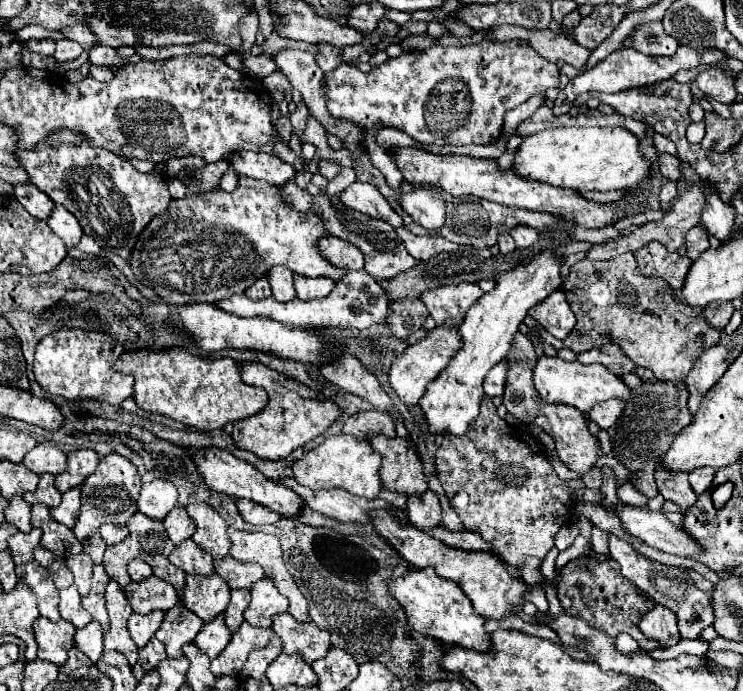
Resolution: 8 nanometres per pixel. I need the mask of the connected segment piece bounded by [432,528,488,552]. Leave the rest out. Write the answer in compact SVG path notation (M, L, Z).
M446 528L440 530L432 530L434 538L440 538L446 546L454 546L454 548L462 548L462 550L488 550L488 544L474 532L448 532Z

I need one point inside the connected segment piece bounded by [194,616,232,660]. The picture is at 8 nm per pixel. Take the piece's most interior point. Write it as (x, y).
(214, 637)

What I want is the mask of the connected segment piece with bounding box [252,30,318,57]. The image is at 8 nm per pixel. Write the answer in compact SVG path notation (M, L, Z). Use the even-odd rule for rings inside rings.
M276 30L262 42L262 44L254 44L252 46L252 54L276 54L282 48L298 48L298 50L309 51L315 57L318 54L318 47L314 44L303 41L284 40L276 34Z

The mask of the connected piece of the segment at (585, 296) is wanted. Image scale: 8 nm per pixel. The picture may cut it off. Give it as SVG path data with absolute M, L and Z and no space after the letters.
M632 252L604 262L592 262L588 258L576 262L570 268L570 274L562 286L568 304L576 314L576 326L572 334L568 334L568 338L564 340L564 346L580 354L596 348L598 344L616 342L624 350L624 354L628 354L638 366L650 368L658 380L676 380L676 378L684 380L692 370L694 362L698 360L698 356L708 346L716 346L720 342L722 330L706 322L704 308L690 306L686 302L676 302L676 298L672 296L672 292L668 292L668 288L670 286L664 278L644 276Z

